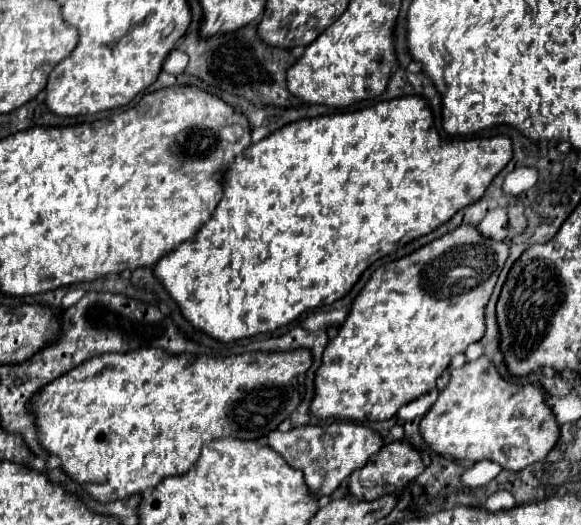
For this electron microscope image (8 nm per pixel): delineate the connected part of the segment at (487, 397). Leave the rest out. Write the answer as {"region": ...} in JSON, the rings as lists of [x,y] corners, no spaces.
{"region":[[[480,356],[478,360],[466,362],[462,368],[456,368],[456,370],[452,372],[452,376],[450,376],[450,380],[448,380],[448,386],[446,386],[444,390],[440,390],[438,400],[432,404],[432,408],[428,410],[428,414],[422,418],[422,422],[420,422],[420,436],[422,436],[422,440],[424,440],[436,454],[448,456],[448,458],[456,460],[458,464],[474,464],[474,462],[480,462],[480,460],[490,460],[490,462],[500,464],[504,470],[518,472],[518,470],[530,466],[532,462],[538,462],[538,460],[544,460],[544,458],[546,458],[546,454],[554,448],[554,444],[556,444],[556,440],[558,440],[558,422],[554,420],[554,414],[552,414],[550,406],[546,406],[546,402],[544,402],[544,392],[542,392],[542,388],[540,388],[538,384],[510,384],[510,382],[506,382],[506,380],[500,378],[500,374],[496,372],[496,368],[492,366],[492,362],[490,362],[486,356]]]}

